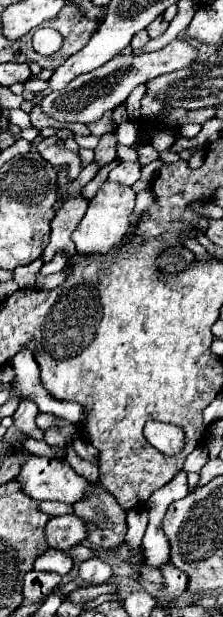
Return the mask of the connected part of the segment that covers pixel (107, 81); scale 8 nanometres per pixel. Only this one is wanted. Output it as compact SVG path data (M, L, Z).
M179 34L171 44L167 44L165 48L161 48L157 52L151 52L151 54L141 54L141 56L135 56L135 54L121 56L121 54L117 54L105 66L101 66L101 68L97 68L93 72L77 76L63 90L47 94L43 98L43 102L41 102L41 108L43 108L45 114L49 114L51 118L55 118L59 122L89 124L89 122L99 120L103 116L103 112L113 110L121 102L125 102L129 92L135 86L145 84L145 82L149 82L149 80L153 80L157 76L169 74L169 72L189 68L197 60L199 60L199 50L195 46L191 46L189 40L183 34Z

